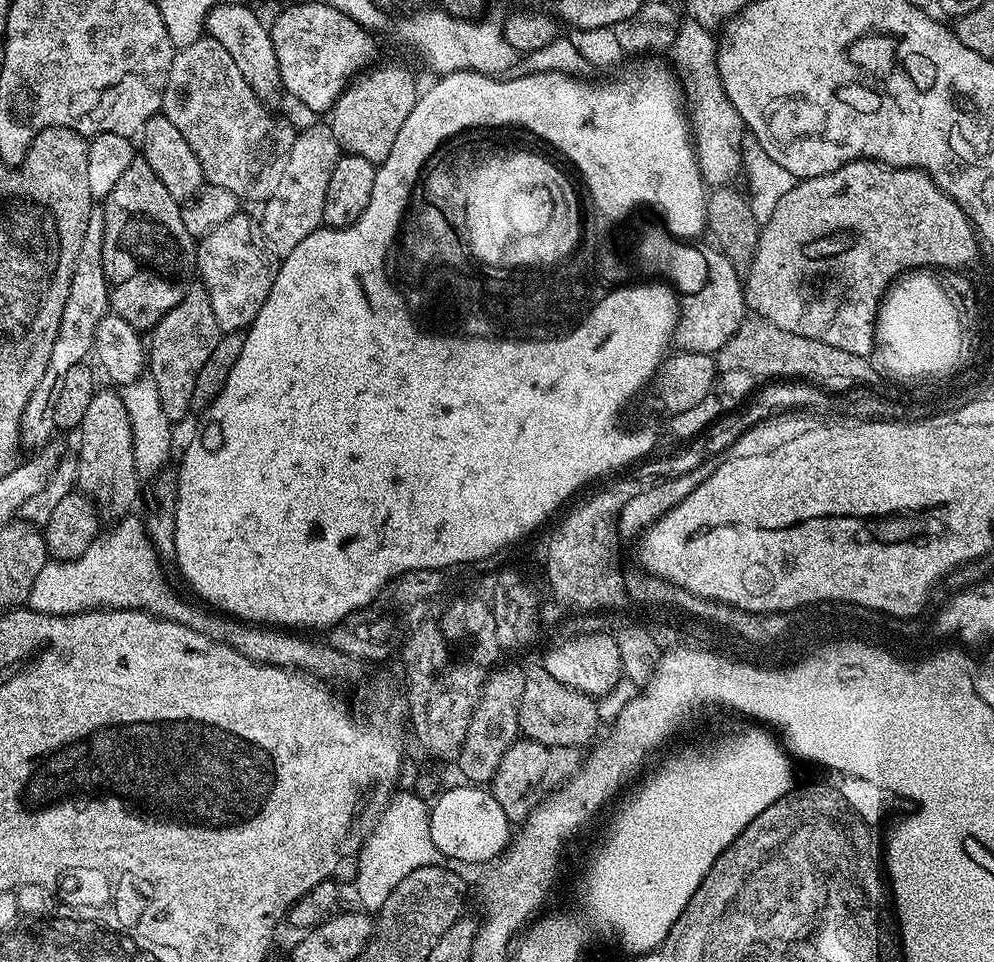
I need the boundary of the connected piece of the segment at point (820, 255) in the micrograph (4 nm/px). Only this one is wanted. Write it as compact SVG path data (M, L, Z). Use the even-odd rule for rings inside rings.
M864 161L863 164L838 166L838 170L830 170L830 174L822 174L818 178L810 178L796 183L786 198L781 198L774 214L770 214L768 221L760 229L758 246L754 250L752 265L746 269L744 282L744 303L749 313L764 311L764 314L775 320L776 324L783 325L786 329L795 329L795 332L808 336L820 336L820 339L839 344L849 348L852 352L867 352L871 344L871 336L860 336L860 320L872 321L872 312L876 304L876 296L880 295L880 288L884 287L892 273L908 264L942 263L962 264L971 260L974 264L972 253L978 250L978 244L972 241L976 230L972 226L968 215L958 206L958 202L948 196L933 182L927 172L919 168L893 168L890 164L879 164L874 161Z

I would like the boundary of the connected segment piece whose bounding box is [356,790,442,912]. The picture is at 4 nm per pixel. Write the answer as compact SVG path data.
M410 790L393 793L374 830L357 853L356 892L363 909L378 912L407 874L441 861L440 852L430 834L430 806L422 799L421 795Z

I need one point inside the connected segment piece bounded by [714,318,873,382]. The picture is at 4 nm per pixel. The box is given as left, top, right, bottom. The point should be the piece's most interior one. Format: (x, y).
(756, 348)

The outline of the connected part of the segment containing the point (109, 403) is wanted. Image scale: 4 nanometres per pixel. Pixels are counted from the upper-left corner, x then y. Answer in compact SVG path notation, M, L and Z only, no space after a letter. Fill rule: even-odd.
M101 387L90 398L90 406L86 406L86 414L82 418L78 435L80 435L80 456L75 457L76 462L76 484L79 491L92 499L96 505L96 511L101 517L119 522L133 511L136 499L140 496L140 484L142 478L136 469L134 462L134 434L130 430L130 414L126 414L123 395L111 387Z

